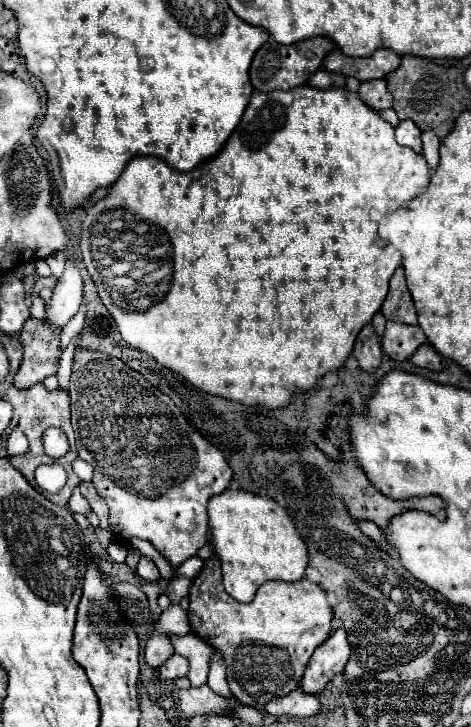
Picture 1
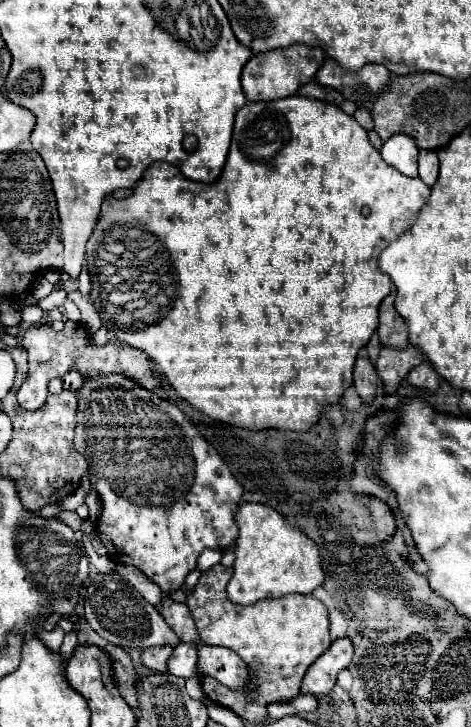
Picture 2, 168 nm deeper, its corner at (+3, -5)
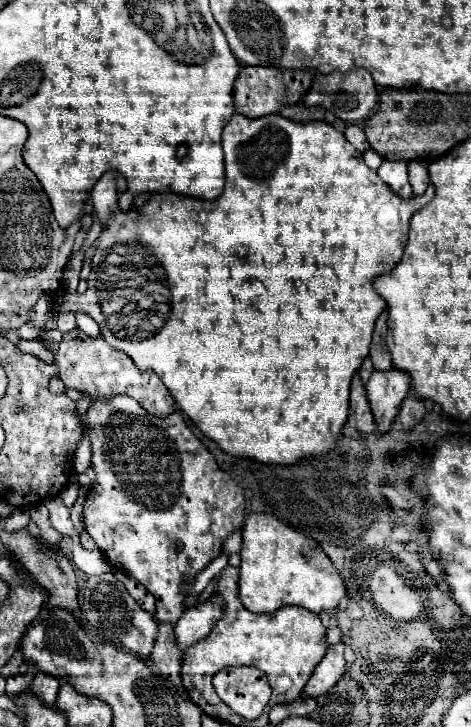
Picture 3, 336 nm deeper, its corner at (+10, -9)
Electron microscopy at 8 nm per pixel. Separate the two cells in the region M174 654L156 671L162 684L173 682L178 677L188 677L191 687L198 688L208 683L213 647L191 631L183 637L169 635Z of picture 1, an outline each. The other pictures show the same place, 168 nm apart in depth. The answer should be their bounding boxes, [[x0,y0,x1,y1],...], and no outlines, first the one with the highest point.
[[169,631,214,688],[156,653,189,684]]

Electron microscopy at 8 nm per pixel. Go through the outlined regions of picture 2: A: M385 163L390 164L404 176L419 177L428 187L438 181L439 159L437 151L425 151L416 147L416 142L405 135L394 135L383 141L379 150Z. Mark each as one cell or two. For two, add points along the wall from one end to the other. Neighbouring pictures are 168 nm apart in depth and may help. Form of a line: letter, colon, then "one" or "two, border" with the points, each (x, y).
A: two, border (419, 149), (417, 155), (419, 176)

